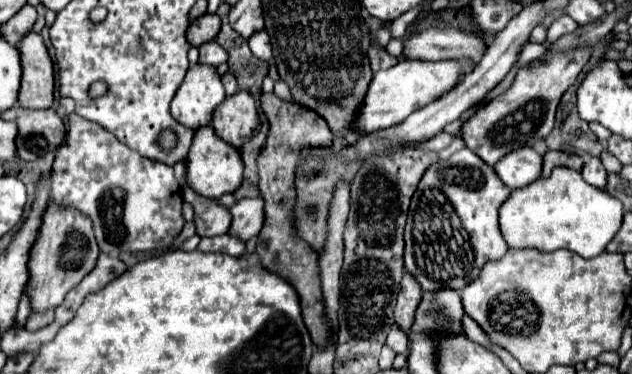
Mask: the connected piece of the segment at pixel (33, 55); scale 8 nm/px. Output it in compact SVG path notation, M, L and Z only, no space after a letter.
M30 31L18 43L22 63L22 85L18 105L28 109L48 109L54 103L54 65L40 33Z

